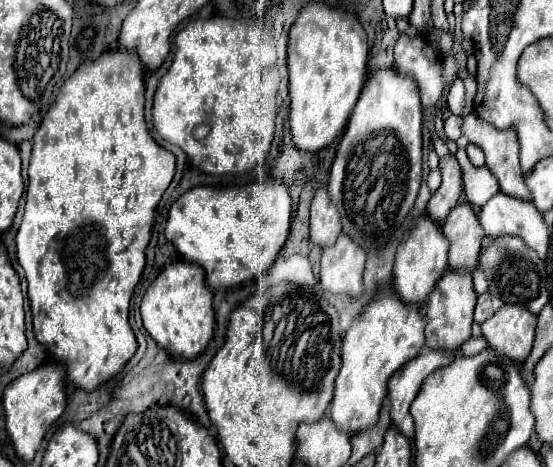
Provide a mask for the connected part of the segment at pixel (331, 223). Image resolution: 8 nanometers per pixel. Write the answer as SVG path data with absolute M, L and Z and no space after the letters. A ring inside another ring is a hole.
M321 187L311 203L311 241L319 247L329 247L341 233L339 211L331 205L327 189Z

